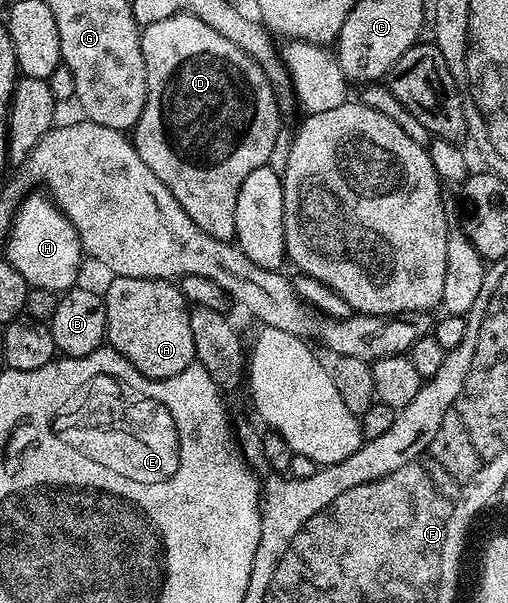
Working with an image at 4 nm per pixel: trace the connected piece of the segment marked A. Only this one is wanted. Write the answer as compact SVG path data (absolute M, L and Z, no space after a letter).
M115 276L103 296L107 311L106 343L142 376L164 380L196 363L190 311L182 291L170 280Z

